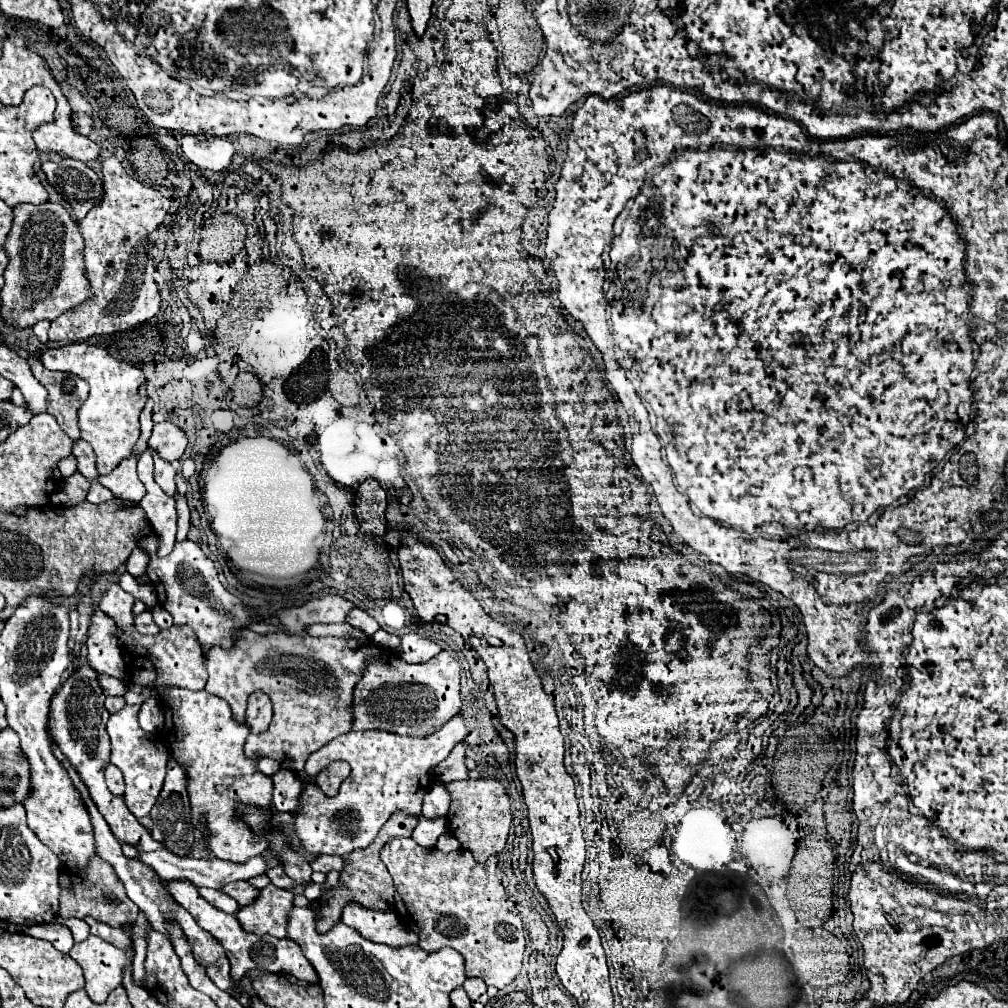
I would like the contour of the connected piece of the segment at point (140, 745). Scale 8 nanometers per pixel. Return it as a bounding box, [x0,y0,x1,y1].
[106,704,168,816]

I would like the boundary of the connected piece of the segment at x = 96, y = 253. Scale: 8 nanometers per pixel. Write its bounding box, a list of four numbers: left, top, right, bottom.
[48,156,170,342]

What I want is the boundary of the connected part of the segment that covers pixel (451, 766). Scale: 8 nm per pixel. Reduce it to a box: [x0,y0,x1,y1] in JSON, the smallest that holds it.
[432,744,470,782]

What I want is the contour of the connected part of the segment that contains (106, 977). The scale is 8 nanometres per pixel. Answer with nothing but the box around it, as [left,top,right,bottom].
[68,936,130,1002]

